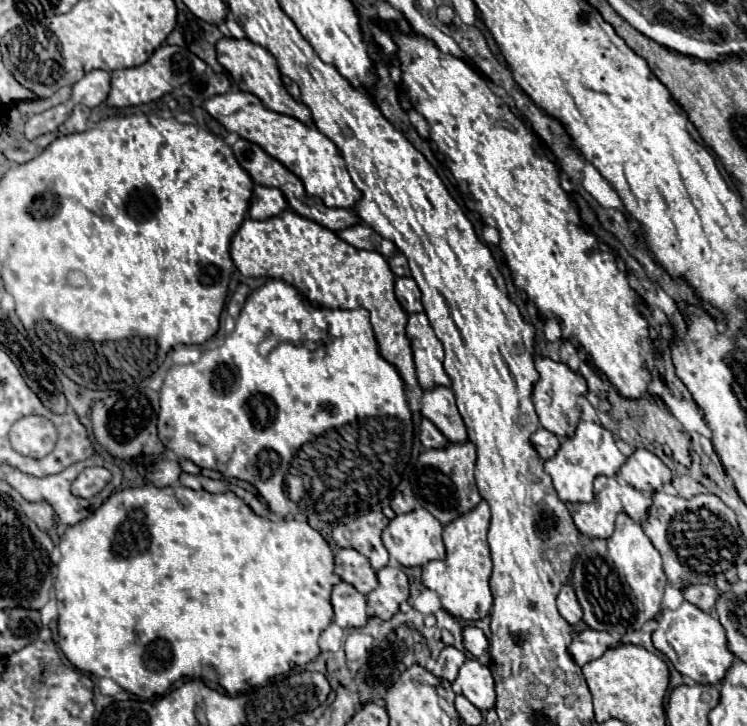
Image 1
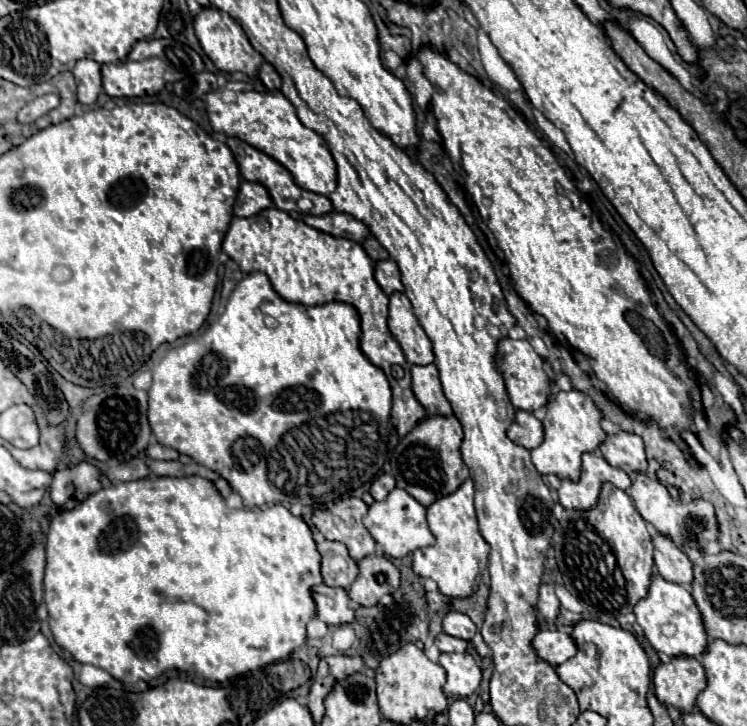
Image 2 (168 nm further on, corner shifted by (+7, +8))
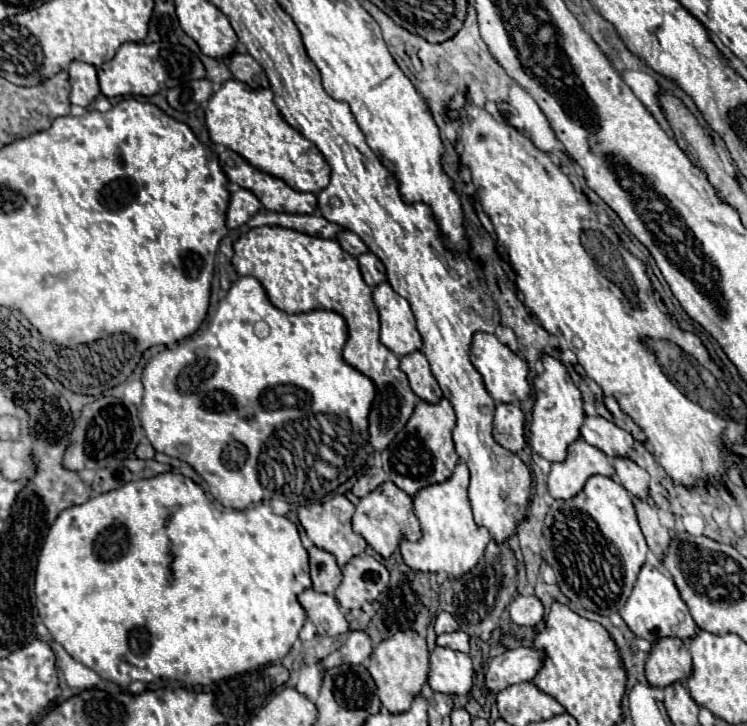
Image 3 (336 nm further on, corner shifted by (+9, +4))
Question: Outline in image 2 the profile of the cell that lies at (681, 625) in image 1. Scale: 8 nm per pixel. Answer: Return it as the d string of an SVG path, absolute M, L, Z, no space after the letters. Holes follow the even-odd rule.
M652 574L648 594L634 606L634 614L636 622L644 630L644 636L656 652L664 652L668 656L684 654L700 658L704 646L708 644L708 636L704 634L704 624L700 622L700 614L696 610L692 594L682 584L668 582L660 574Z

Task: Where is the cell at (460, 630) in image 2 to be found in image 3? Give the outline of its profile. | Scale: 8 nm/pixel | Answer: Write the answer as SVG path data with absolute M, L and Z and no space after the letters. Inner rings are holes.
M440 612L436 618L436 624L434 624L434 630L436 630L436 634L446 634L446 632L460 630L460 626L458 626L458 622L454 622L454 618L450 614Z

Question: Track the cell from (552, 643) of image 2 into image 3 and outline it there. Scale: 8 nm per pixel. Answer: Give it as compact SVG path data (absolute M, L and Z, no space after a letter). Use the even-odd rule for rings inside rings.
M516 648L516 650L506 650L504 654L496 656L486 672L484 686L488 690L500 692L506 686L520 684L520 682L530 682L538 670L542 668L544 654L538 648Z

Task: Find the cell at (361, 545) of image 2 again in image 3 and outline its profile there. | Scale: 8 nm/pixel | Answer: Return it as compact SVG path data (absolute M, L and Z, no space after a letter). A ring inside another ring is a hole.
M334 496L325 502L308 503L306 506L298 508L298 520L306 530L306 536L322 550L330 552L336 556L340 566L346 566L350 558L362 554L366 550L366 540L352 530L352 514L354 514L354 504L346 496Z

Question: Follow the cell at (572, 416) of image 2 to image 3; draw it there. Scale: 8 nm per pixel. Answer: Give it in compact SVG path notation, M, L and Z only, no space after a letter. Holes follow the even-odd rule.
M544 356L542 362L546 370L544 374L538 374L534 380L536 402L530 422L530 448L534 454L542 456L548 462L564 462L568 446L580 438L580 428L586 418L584 402L580 390L574 386L572 378L568 376L564 364L560 364L556 358L550 356Z

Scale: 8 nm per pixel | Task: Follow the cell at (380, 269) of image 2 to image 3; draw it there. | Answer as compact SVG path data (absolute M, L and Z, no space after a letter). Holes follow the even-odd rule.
M372 252L368 254L362 254L358 256L358 264L360 264L360 270L362 270L362 276L364 276L364 282L368 286L380 286L388 280L388 274L386 274L386 268L384 264L380 262L378 256L374 256Z

